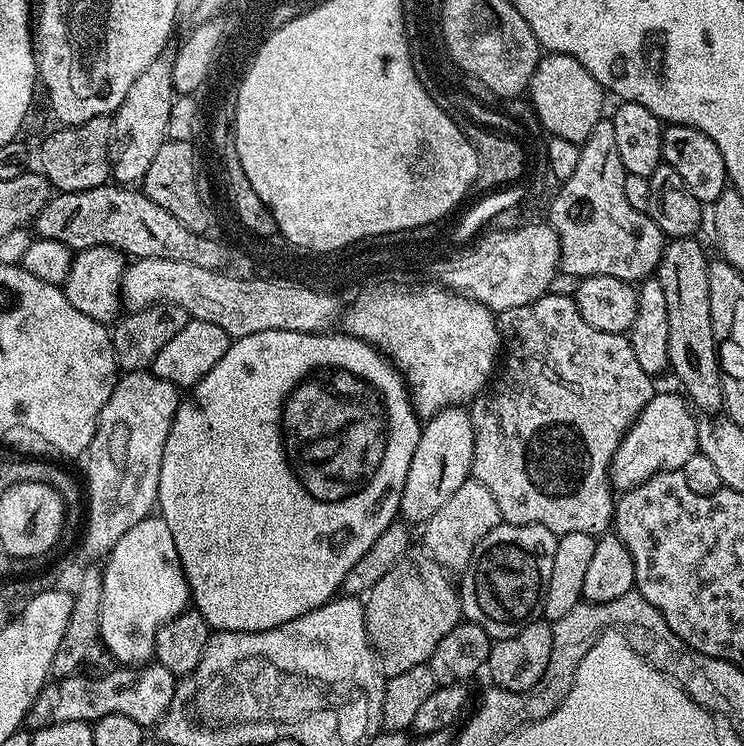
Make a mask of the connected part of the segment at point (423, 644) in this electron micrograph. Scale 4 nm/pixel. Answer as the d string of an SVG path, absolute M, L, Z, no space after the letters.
M409 554L400 560L390 570L390 574L384 575L373 588L363 597L364 605L364 621L368 627L368 637L372 640L372 648L376 652L376 656L380 659L380 668L384 671L385 677L397 676L403 674L406 670L414 670L414 666L419 664L428 664L434 654L434 646L438 646L438 642L442 642L442 638L446 638L446 634L450 634L450 630L454 630L456 624L461 623L462 613L460 611L460 593L457 585L454 583L453 577L438 562L434 562L432 557L427 554Z

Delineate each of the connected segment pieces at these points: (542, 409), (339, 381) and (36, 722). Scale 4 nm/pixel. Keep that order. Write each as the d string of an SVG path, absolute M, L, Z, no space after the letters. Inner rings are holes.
M551 294L539 296L532 304L499 313L498 323L504 351L502 367L491 387L477 396L470 404L470 415L474 426L474 458L472 459L471 479L482 482L482 486L486 486L486 490L490 490L490 494L494 494L494 502L498 502L500 518L505 524L546 526L546 530L556 533L557 537L566 534L590 534L599 537L601 534L607 533L614 524L614 489L612 481L608 478L608 467L612 465L614 454L618 450L622 438L628 433L629 426L636 421L642 409L651 402L654 395L653 377L648 376L646 370L642 370L627 335L594 330L594 326L590 326L590 322L586 322L586 318L582 318L582 314L578 314L578 306L571 296L553 296Z
M262 330L262 334L246 334L233 339L229 343L226 354L222 354L222 362L218 362L218 366L214 366L214 370L210 370L210 374L206 374L206 378L202 378L202 382L198 382L196 387L181 399L178 410L174 414L170 434L166 438L166 450L162 454L158 514L164 519L166 526L170 526L170 534L174 534L174 546L178 546L178 558L182 562L182 570L186 574L191 603L200 612L202 618L206 620L208 627L217 632L265 632L271 628L282 626L318 606L327 604L343 589L346 574L350 574L354 562L358 562L358 558L362 558L362 554L366 554L366 550L370 550L370 546L374 546L378 534L385 532L400 516L402 490L406 486L406 470L410 470L410 458L414 458L414 446L418 446L420 441L421 417L412 407L412 398L403 376L396 371L396 367L377 348L372 348L366 342L347 334L328 335L332 334L295 332L294 330Z
M157 662L143 666L116 666L104 676L66 676L45 684L32 703L32 711L26 720L29 725L32 723L33 729L38 729L58 722L95 722L106 718L106 714L126 714L126 718L134 718L134 722L148 730L159 724L166 714L177 683L177 677Z

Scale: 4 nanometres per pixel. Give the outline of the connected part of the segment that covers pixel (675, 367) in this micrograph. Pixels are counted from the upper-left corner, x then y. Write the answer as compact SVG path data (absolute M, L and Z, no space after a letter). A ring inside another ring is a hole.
M683 236L680 240L669 239L664 245L664 253L662 254L662 258L656 267L654 279L658 282L662 282L662 290L666 297L666 311L668 311L670 321L670 354L668 355L669 369L671 369L673 373L676 371L676 376L678 379L680 379L681 386L684 387L684 389L682 389L683 395L687 397L687 399L691 401L691 403L695 405L697 409L700 407L701 410L704 411L704 414L716 414L719 413L721 409L723 409L724 399L722 398L722 378L720 377L720 355L716 349L714 326L710 322L710 278L708 277L708 261L710 256L709 253L704 253L704 248L699 244L698 241L699 239L693 238L691 236Z

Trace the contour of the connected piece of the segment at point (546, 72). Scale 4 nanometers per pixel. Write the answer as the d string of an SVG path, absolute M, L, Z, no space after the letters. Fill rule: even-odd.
M549 52L541 55L532 80L528 83L527 95L535 117L540 120L541 129L545 133L548 131L549 137L566 138L578 145L583 144L590 130L594 130L594 126L598 126L605 115L604 89L592 77L590 70L578 62L578 58L570 58L566 54Z

